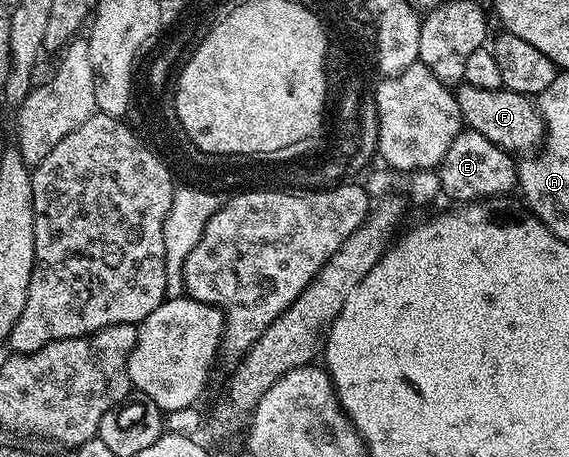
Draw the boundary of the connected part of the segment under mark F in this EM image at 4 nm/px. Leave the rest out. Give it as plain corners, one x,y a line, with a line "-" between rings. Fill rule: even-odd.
465,82
457,88
456,94
462,122
469,130
484,133
488,141
500,145
511,153
519,153
518,151
530,153
539,146
544,135
542,115
531,96
505,89
476,89

